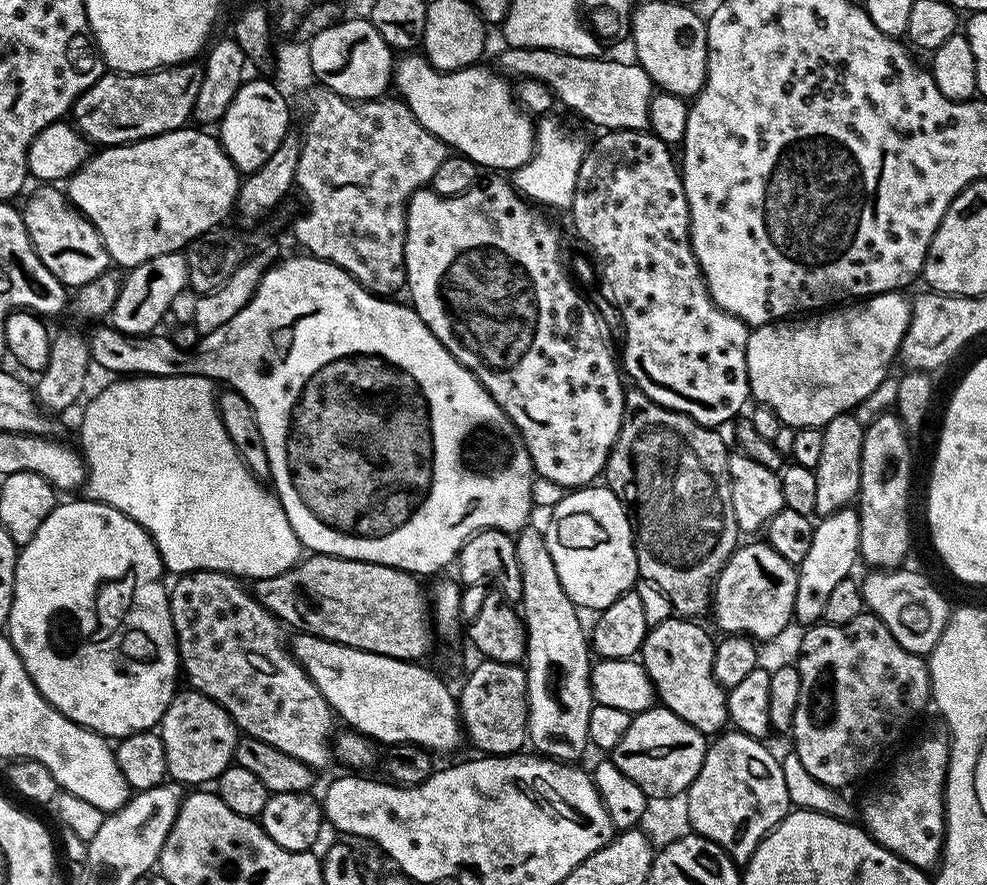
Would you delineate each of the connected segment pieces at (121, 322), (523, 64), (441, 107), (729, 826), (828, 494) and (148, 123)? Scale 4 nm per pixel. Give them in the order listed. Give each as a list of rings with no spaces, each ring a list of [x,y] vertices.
[[[184,252],[158,254],[123,277],[120,293],[110,313],[111,327],[117,328],[127,336],[147,336],[155,333],[164,320],[168,307],[180,296],[180,291],[188,288],[188,263]]]
[[[505,47],[504,53],[500,56],[500,65],[498,65],[499,71],[503,73],[505,77],[513,78],[512,76],[520,76],[516,78],[523,78],[528,82],[535,82],[537,84],[545,84],[545,86],[552,91],[553,97],[557,101],[560,100],[569,108],[572,112],[577,112],[584,120],[589,120],[592,124],[597,124],[600,130],[615,130],[618,128],[629,128],[630,130],[638,130],[639,132],[645,131],[648,128],[648,119],[650,118],[650,102],[654,95],[654,85],[650,74],[646,74],[646,70],[642,70],[642,66],[635,62],[629,62],[629,64],[623,64],[620,60],[604,60],[600,56],[575,56],[574,54],[566,54],[565,52],[559,52],[558,50],[550,50],[549,48],[510,48]]]
[[[404,54],[394,64],[394,88],[404,105],[430,130],[448,145],[453,153],[470,158],[481,169],[522,167],[532,156],[536,146],[534,120],[514,99],[514,88],[499,71],[473,66],[459,68],[456,72],[442,72],[432,67],[427,58],[420,54]]]
[[[728,730],[717,735],[704,756],[702,770],[698,770],[698,778],[694,778],[686,793],[691,831],[722,846],[722,850],[726,850],[726,854],[740,866],[747,865],[757,846],[773,828],[780,825],[782,818],[790,811],[781,761],[776,756],[772,757],[772,752],[766,745],[767,743],[747,736],[745,732]]]
[[[843,412],[825,424],[822,438],[822,459],[816,467],[818,487],[814,490],[814,513],[823,518],[849,507],[859,497],[862,482],[862,442],[865,425],[856,414]]]
[[[195,61],[144,73],[106,72],[72,105],[73,127],[79,129],[86,140],[103,147],[133,144],[185,127],[195,113],[203,77],[203,67]]]

